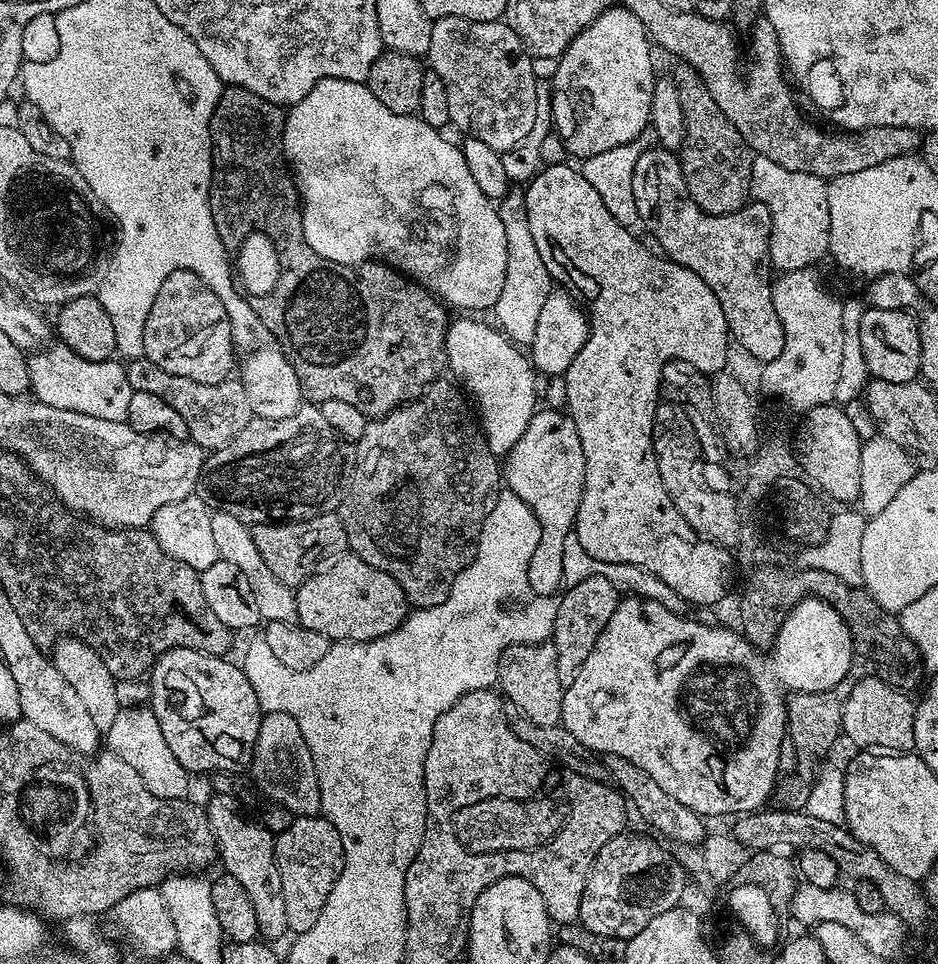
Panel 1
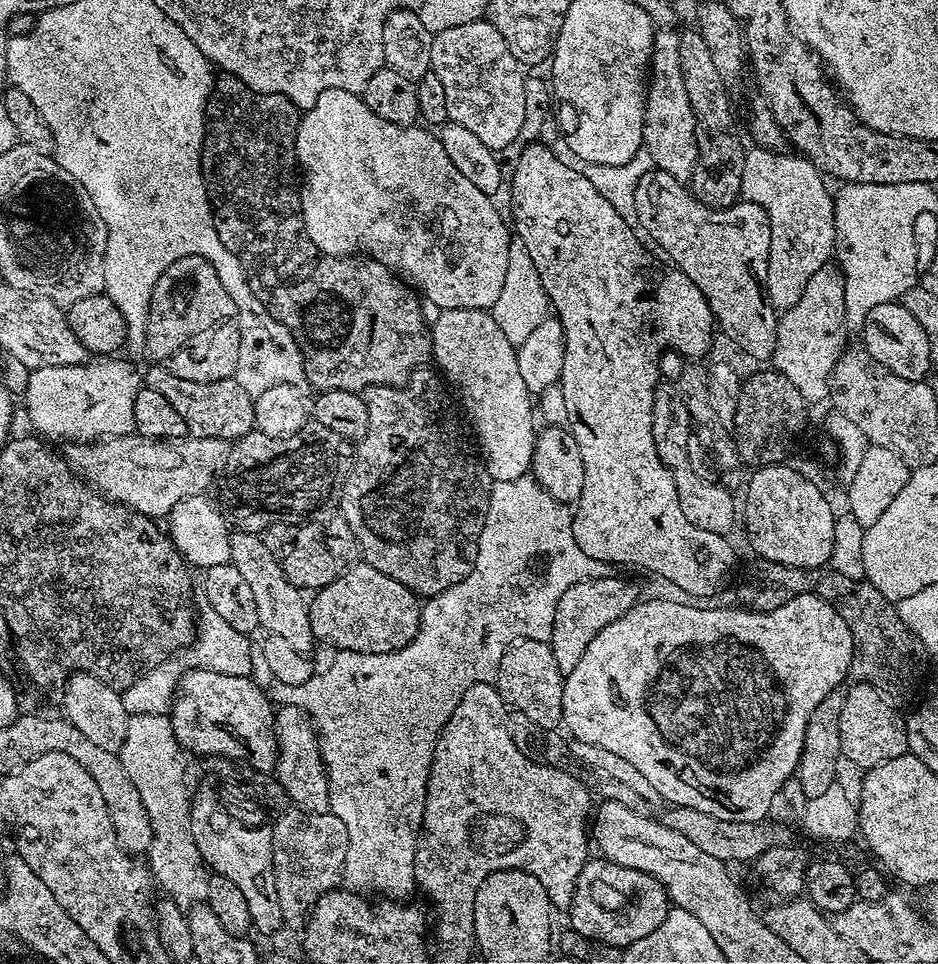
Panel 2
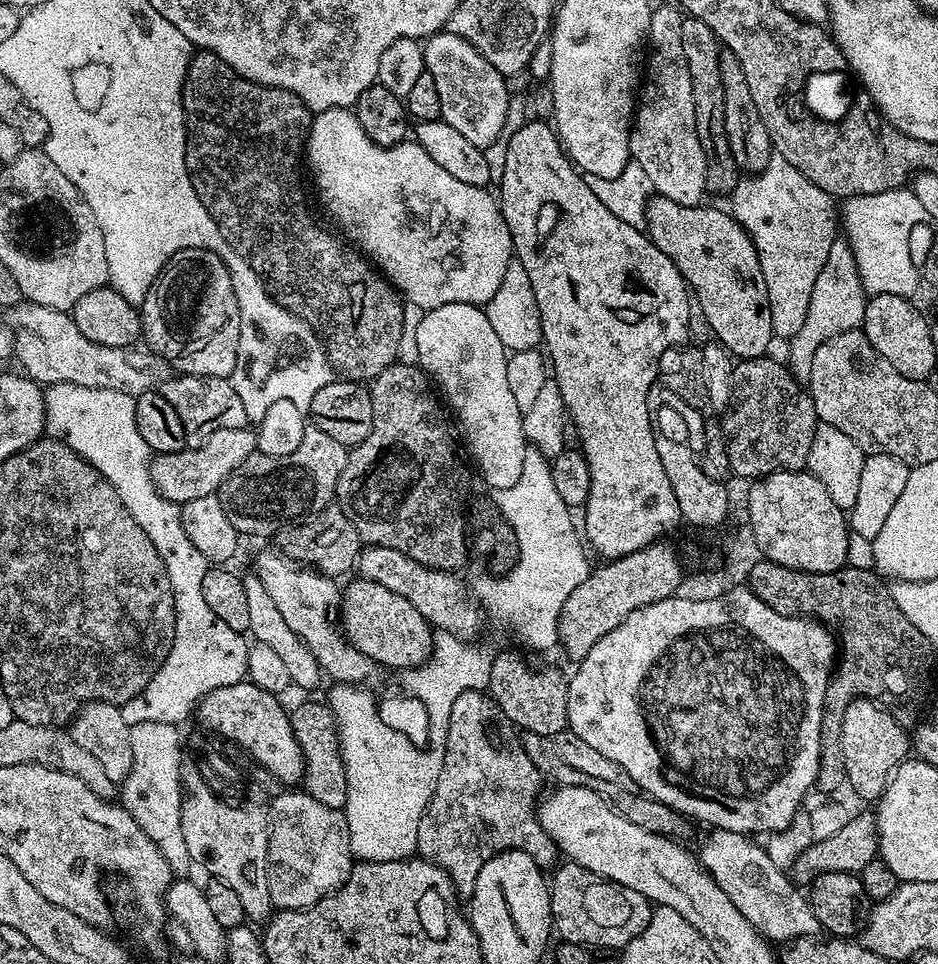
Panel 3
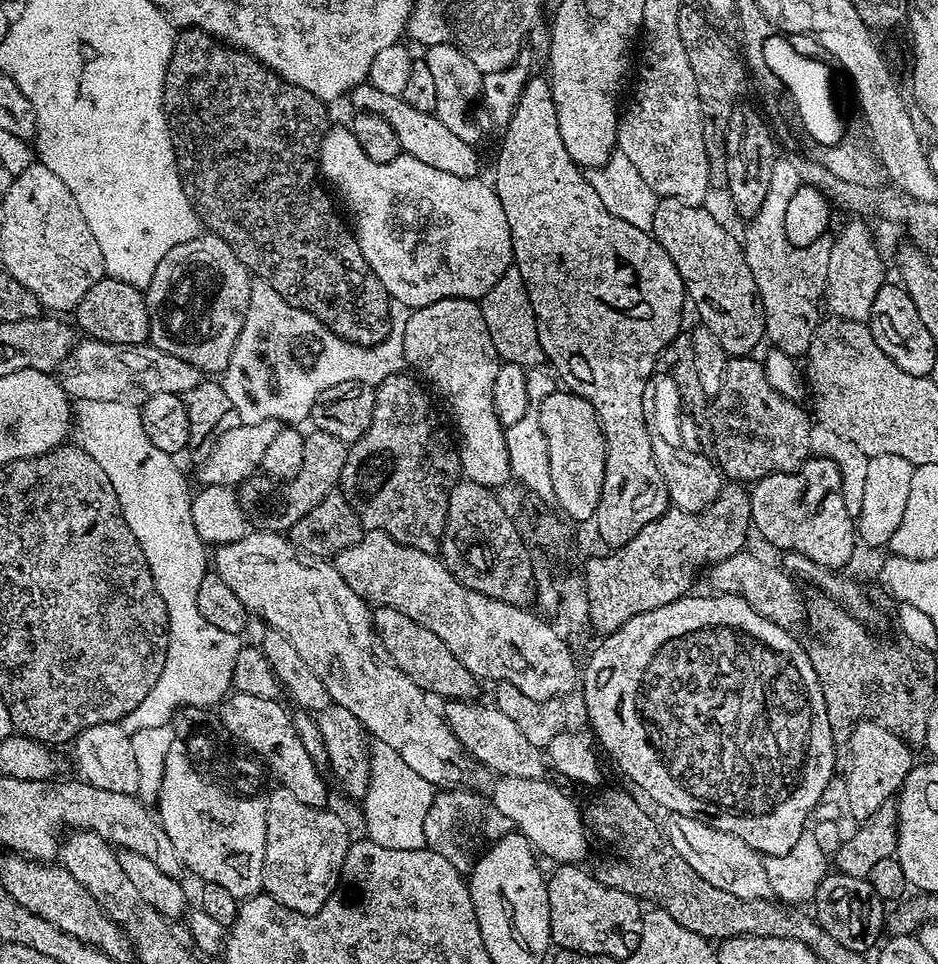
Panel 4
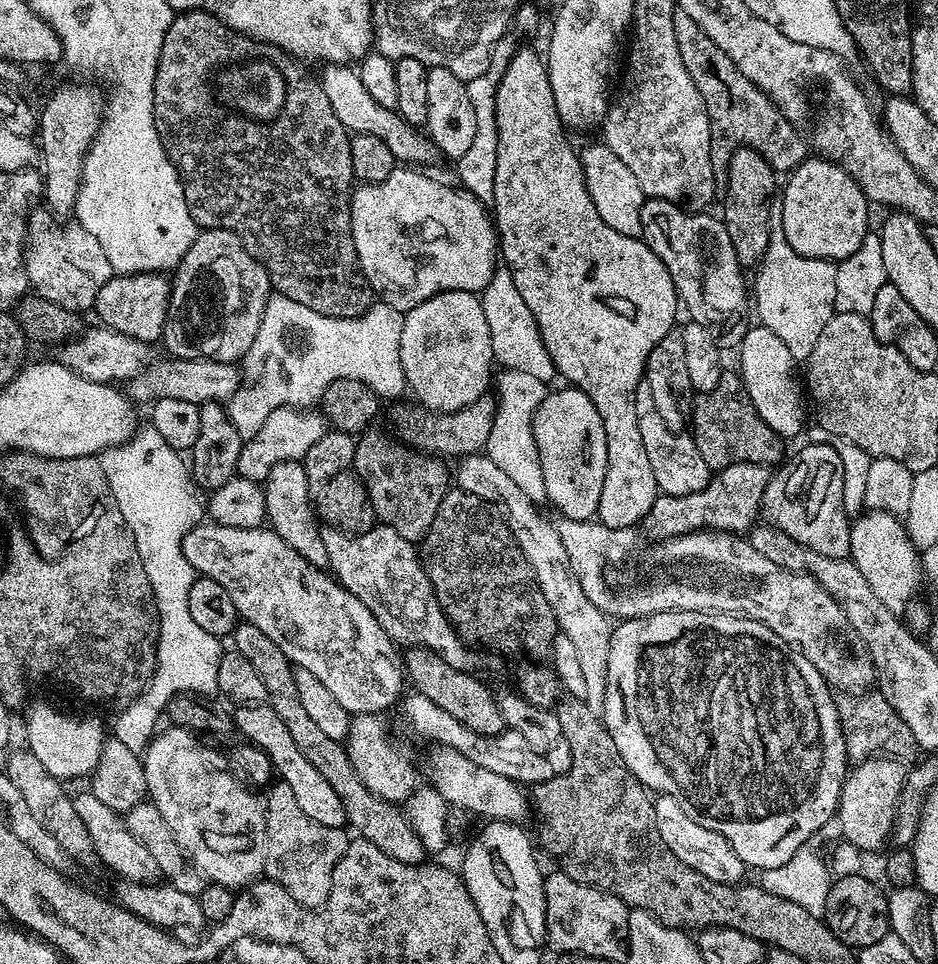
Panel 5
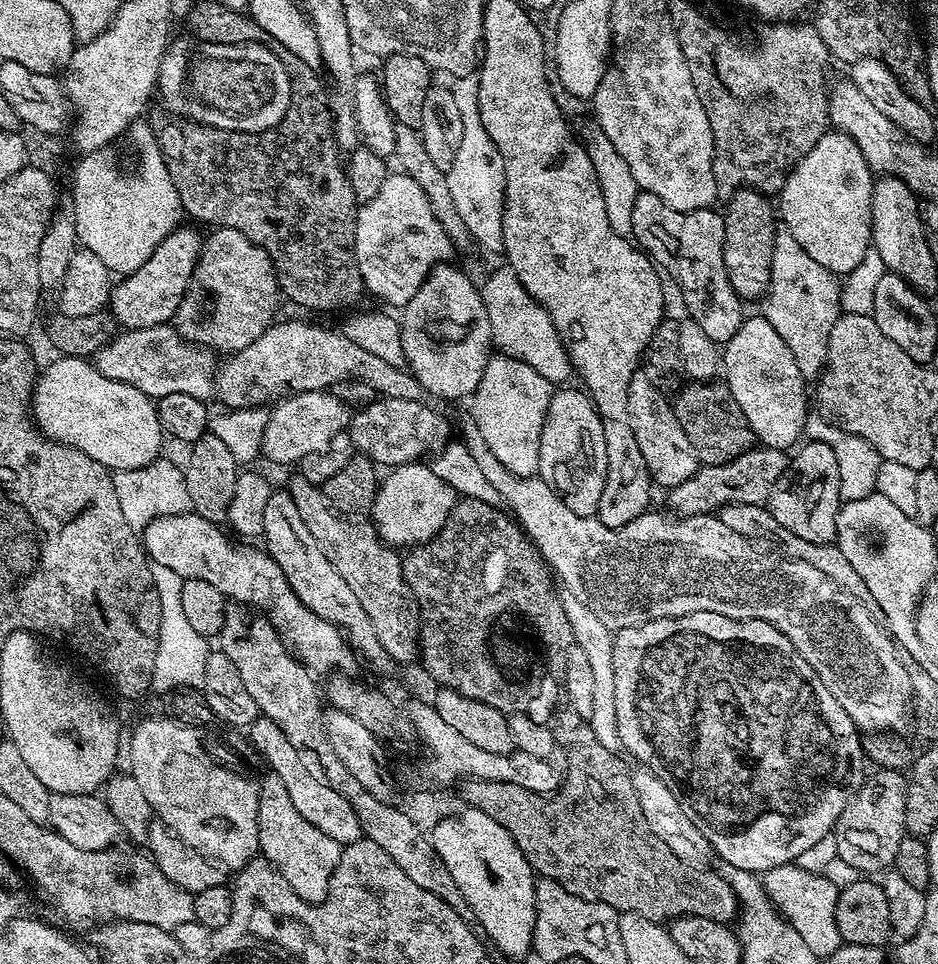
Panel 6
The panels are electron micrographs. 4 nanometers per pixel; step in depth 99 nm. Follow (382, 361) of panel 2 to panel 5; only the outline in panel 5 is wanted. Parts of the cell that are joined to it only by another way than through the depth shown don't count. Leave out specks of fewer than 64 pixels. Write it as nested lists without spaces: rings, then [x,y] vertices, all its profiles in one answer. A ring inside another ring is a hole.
[[[190,10],[173,15],[170,30],[166,30],[166,38],[162,38],[162,50],[160,61],[154,74],[154,122],[160,135],[160,141],[170,153],[172,163],[175,165],[182,182],[182,190],[186,194],[186,206],[194,218],[194,222],[201,229],[221,228],[238,234],[242,246],[256,261],[264,267],[270,278],[273,289],[279,295],[286,298],[294,298],[294,302],[302,302],[302,306],[310,306],[318,310],[318,314],[327,316],[361,316],[374,303],[374,293],[364,277],[364,271],[360,268],[358,254],[354,250],[354,238],[352,237],[352,194],[354,191],[354,177],[352,174],[352,159],[350,158],[350,133],[347,128],[338,122],[338,114],[330,107],[330,98],[326,98],[326,90],[322,90],[319,79],[315,75],[307,76],[300,67],[290,59],[288,53],[281,48],[272,48],[270,59],[277,65],[284,81],[288,83],[286,98],[282,110],[270,120],[252,120],[249,116],[241,116],[235,110],[229,110],[223,103],[212,101],[212,92],[208,89],[207,80],[221,66],[231,65],[233,62],[247,62],[258,60],[269,55],[270,48],[267,44],[258,43],[254,38],[226,26],[214,14],[202,10]]]

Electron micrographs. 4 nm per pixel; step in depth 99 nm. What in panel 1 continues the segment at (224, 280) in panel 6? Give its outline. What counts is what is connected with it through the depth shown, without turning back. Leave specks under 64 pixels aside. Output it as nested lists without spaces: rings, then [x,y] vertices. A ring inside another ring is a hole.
[[[190,268],[174,270],[170,278],[158,286],[158,295],[144,327],[143,359],[162,366],[170,374],[190,378],[194,382],[217,384],[229,379],[238,364],[237,349],[232,342],[232,327],[224,300],[198,278]]]

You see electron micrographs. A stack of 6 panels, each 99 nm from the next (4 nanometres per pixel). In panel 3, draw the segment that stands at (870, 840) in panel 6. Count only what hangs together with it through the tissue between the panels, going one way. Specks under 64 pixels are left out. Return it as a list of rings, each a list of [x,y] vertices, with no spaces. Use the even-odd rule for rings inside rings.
[[[857,698],[846,707],[841,732],[842,762],[847,787],[853,788],[864,800],[879,801],[888,784],[888,777],[910,756],[910,736],[882,703],[869,698]]]

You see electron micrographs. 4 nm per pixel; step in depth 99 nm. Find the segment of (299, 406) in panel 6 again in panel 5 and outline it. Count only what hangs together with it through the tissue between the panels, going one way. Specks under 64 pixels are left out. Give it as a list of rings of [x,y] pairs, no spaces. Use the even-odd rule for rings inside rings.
[[[279,408],[262,422],[262,430],[258,434],[247,437],[241,443],[240,457],[236,462],[236,470],[239,475],[248,480],[263,482],[270,474],[274,466],[278,466],[283,460],[303,461],[305,454],[329,431],[330,425],[319,411],[307,408]]]

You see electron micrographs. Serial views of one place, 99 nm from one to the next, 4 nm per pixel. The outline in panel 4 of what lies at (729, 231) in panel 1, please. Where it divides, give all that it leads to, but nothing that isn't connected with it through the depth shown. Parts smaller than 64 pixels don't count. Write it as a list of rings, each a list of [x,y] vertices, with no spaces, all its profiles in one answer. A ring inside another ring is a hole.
[[[661,199],[654,210],[654,226],[651,235],[670,254],[670,262],[678,266],[678,274],[684,283],[686,296],[694,300],[700,315],[699,323],[708,328],[722,342],[722,350],[729,357],[747,356],[755,353],[760,340],[765,339],[764,334],[764,311],[760,296],[754,286],[754,274],[750,274],[750,266],[746,266],[744,249],[741,241],[736,240],[707,212],[707,207],[695,204],[683,204],[677,200]]]

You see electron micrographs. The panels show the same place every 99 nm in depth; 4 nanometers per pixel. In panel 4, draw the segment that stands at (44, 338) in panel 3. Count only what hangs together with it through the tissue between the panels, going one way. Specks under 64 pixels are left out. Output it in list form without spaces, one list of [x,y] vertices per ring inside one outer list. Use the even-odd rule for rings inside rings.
[[[84,338],[72,349],[70,365],[72,369],[68,377],[63,377],[64,391],[73,401],[93,400],[94,402],[126,402],[127,404],[142,405],[146,398],[154,398],[154,394],[174,394],[183,396],[194,390],[202,379],[200,369],[190,366],[190,362],[182,362],[182,358],[174,358],[174,354],[166,354],[158,350],[150,342],[142,344],[111,344],[101,340]]]

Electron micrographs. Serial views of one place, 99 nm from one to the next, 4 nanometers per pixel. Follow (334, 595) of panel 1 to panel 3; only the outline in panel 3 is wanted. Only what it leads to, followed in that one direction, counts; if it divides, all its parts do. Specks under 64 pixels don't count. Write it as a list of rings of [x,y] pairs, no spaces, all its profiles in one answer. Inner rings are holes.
[[[356,578],[356,581],[342,592],[342,599],[338,609],[338,624],[348,644],[354,646],[366,658],[370,658],[373,665],[384,668],[400,668],[407,670],[416,668],[427,660],[432,652],[434,643],[434,629],[422,614],[418,614],[409,600],[388,590],[373,580]]]

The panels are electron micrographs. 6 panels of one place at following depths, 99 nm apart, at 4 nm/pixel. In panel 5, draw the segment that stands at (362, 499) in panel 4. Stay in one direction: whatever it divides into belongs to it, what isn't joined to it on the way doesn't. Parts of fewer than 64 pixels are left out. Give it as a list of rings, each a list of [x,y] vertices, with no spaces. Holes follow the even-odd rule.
[[[365,431],[357,439],[352,468],[364,483],[368,505],[374,510],[377,521],[398,530],[402,538],[419,542],[430,530],[434,514],[438,514],[438,506],[450,487],[450,468],[435,455],[421,454],[372,431]]]

